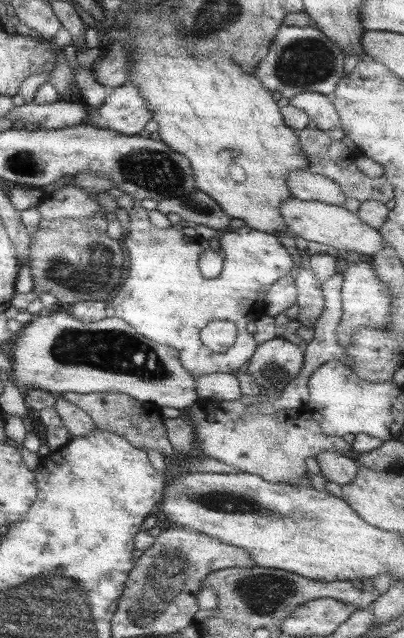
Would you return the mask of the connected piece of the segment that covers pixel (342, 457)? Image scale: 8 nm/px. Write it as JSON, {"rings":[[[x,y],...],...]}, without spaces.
{"rings":[[[321,451],[314,455],[314,458],[317,460],[325,480],[334,481],[341,487],[355,479],[355,475],[359,471],[358,462],[350,454]]]}

